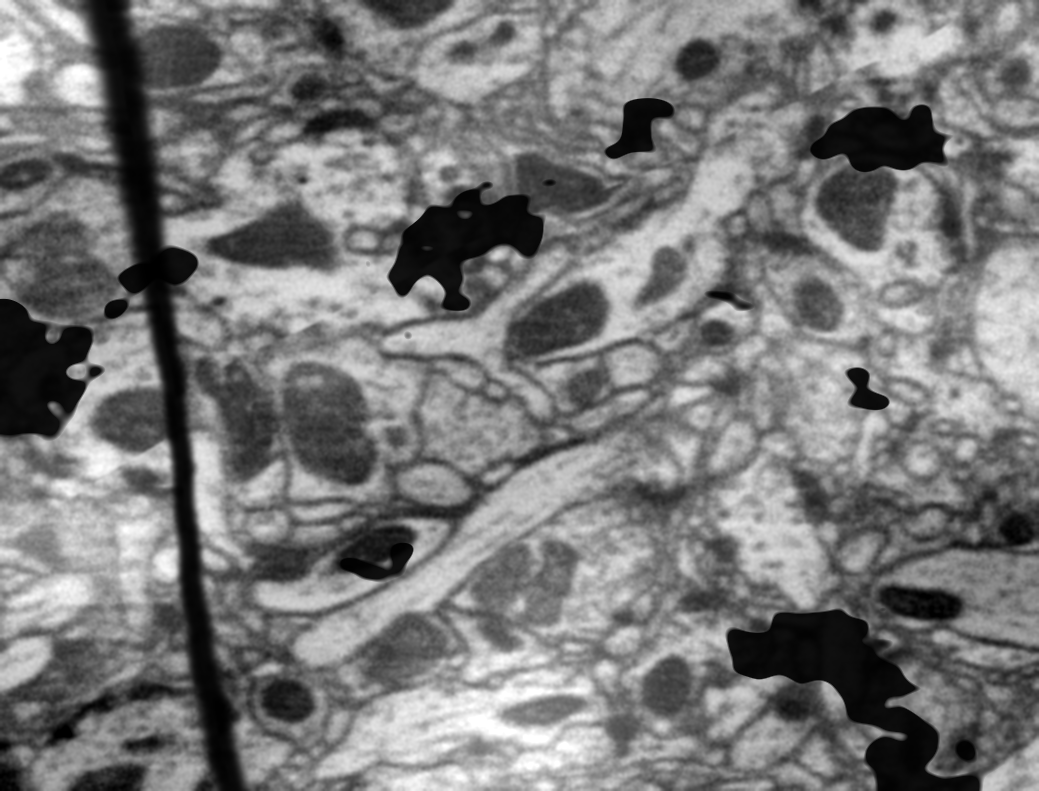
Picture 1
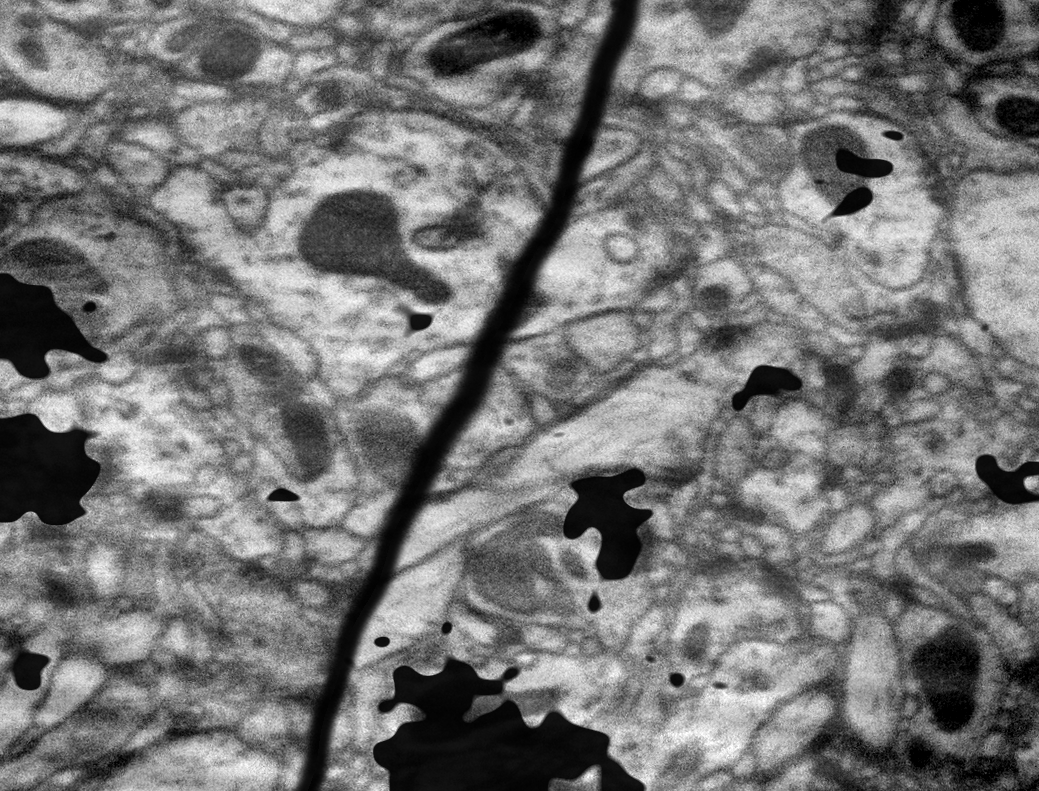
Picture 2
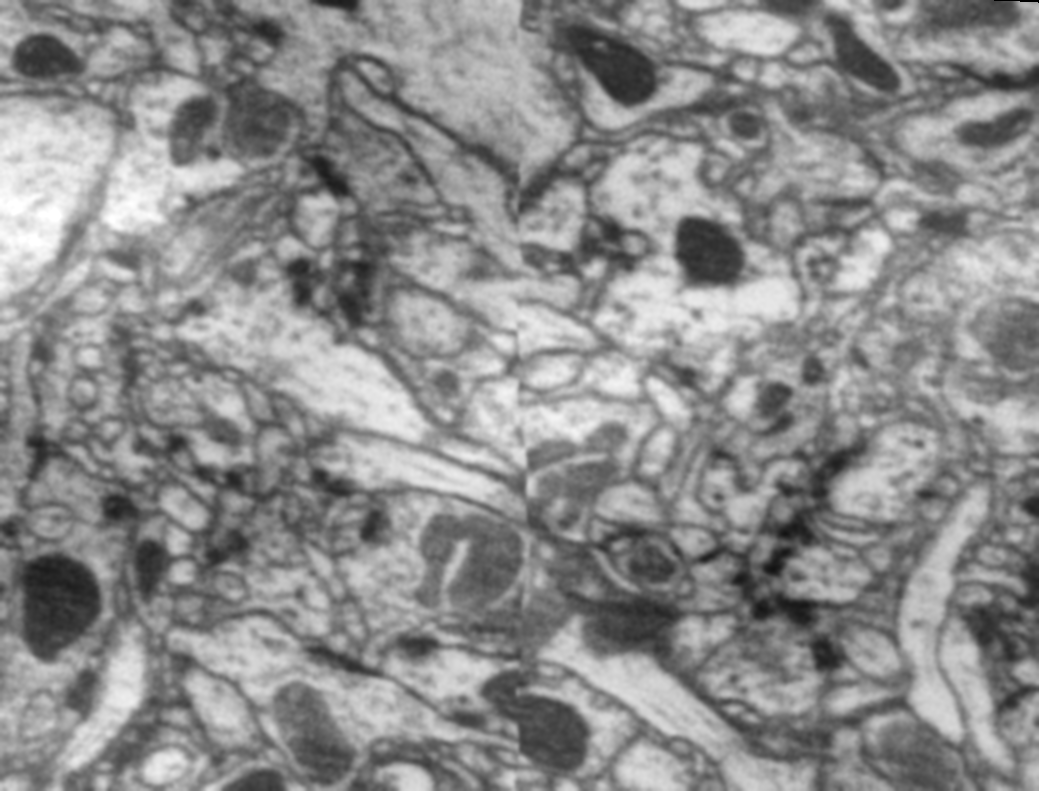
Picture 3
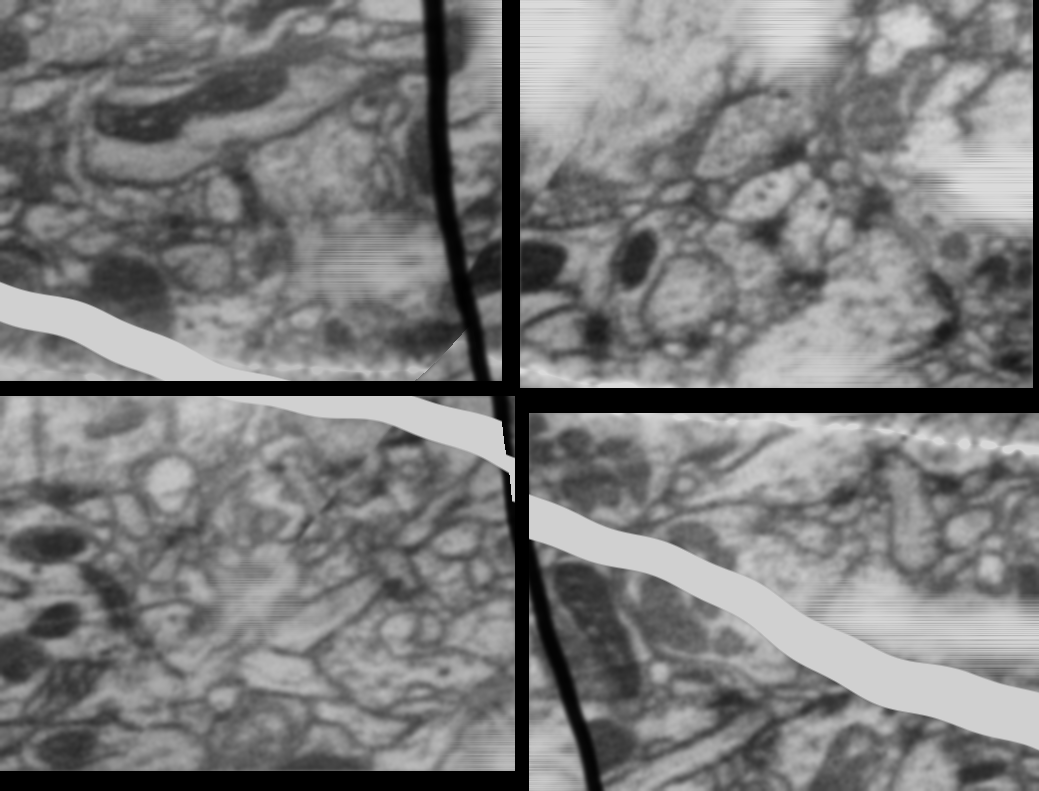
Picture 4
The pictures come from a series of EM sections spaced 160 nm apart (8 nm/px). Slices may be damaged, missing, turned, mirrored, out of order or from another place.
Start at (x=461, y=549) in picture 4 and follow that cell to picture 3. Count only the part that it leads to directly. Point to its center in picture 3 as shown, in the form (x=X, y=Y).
(x=692, y=542)

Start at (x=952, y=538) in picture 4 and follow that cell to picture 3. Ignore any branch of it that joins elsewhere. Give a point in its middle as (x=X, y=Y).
(x=175, y=502)

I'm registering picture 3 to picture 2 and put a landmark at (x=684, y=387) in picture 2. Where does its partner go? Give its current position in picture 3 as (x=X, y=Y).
(x=328, y=360)

